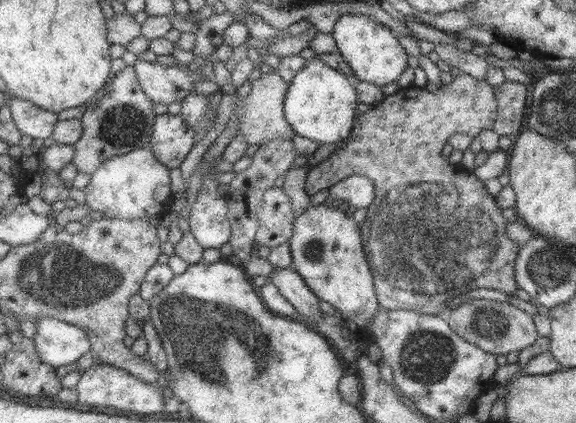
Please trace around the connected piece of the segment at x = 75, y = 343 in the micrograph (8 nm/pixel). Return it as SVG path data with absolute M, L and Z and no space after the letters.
M42 317L35 322L33 340L42 362L56 369L77 362L83 354L92 350L88 336L81 328L54 317Z

